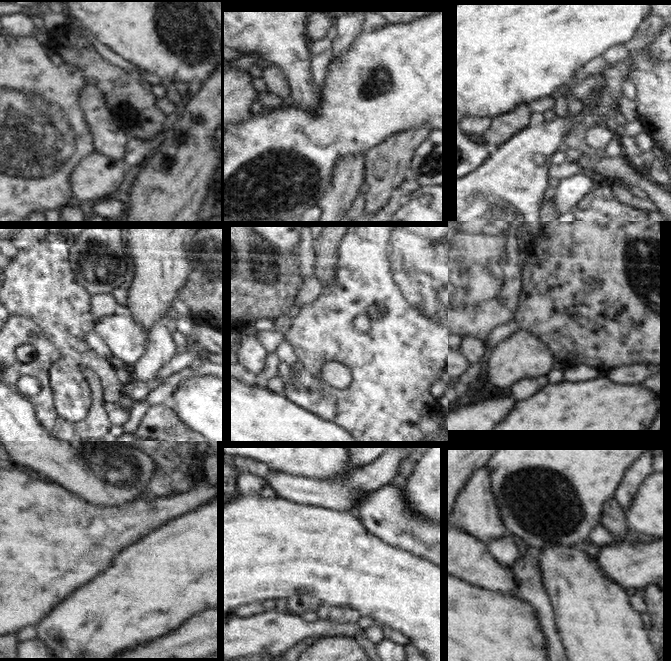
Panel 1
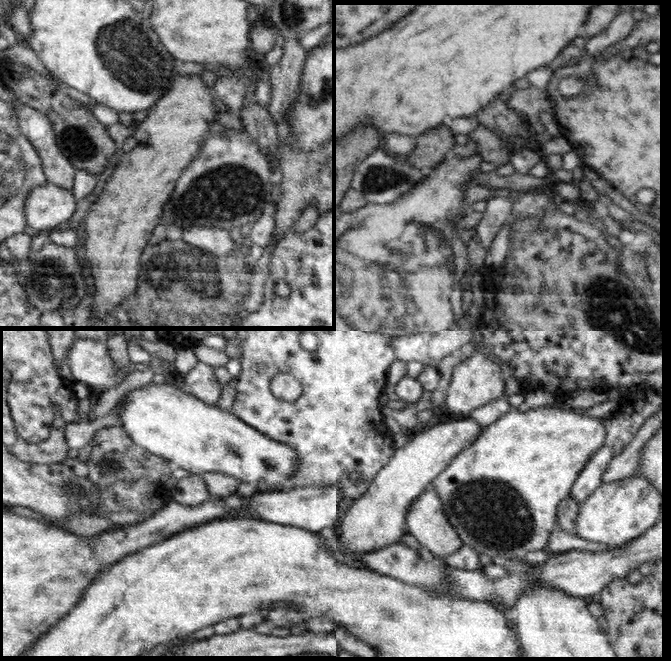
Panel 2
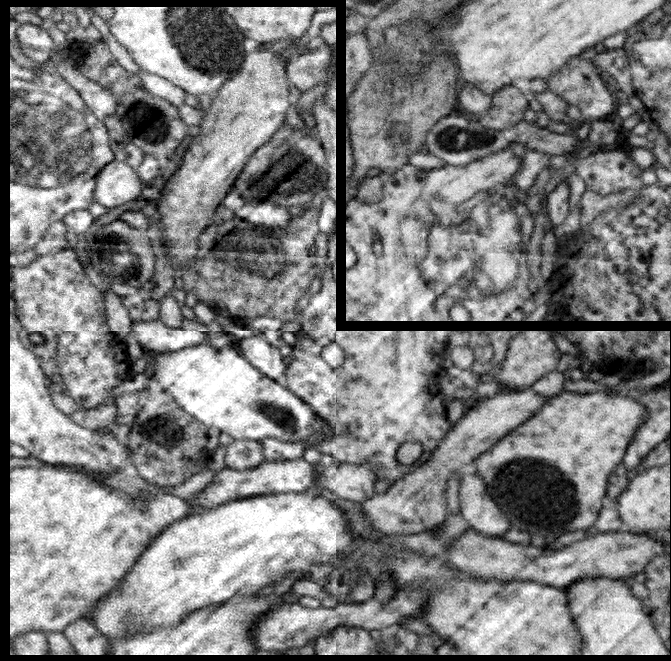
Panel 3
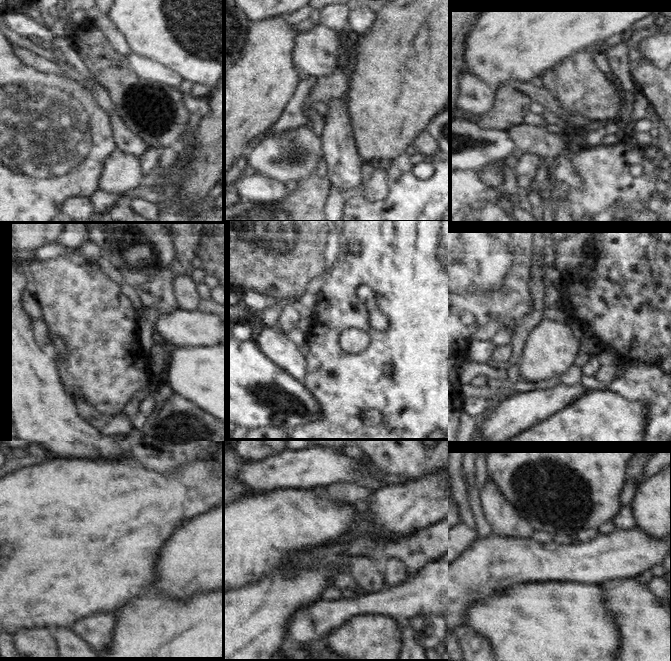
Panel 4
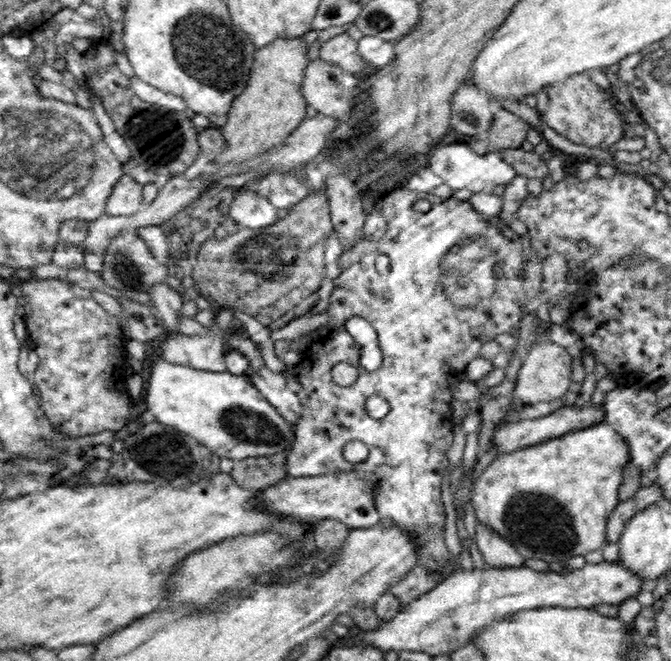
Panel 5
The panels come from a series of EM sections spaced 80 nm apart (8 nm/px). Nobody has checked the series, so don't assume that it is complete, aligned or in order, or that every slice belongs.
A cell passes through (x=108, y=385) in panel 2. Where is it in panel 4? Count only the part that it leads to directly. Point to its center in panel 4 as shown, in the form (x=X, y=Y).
(x=185, y=328)

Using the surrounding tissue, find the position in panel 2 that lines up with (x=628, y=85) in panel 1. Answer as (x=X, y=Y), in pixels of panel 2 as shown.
(x=553, y=103)

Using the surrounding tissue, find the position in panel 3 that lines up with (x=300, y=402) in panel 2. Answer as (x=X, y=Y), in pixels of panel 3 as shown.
(x=342, y=373)

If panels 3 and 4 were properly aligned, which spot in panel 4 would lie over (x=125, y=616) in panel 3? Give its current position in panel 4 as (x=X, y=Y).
(x=139, y=610)

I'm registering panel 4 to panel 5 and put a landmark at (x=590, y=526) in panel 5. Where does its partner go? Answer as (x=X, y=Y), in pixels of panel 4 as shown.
(x=597, y=498)

